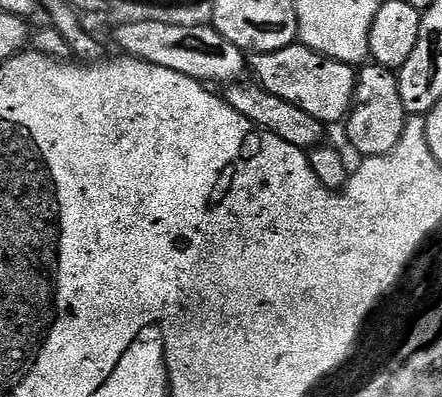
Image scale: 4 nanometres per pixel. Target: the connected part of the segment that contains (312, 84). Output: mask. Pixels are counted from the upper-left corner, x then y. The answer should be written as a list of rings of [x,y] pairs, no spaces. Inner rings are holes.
[[[294,43],[283,47],[279,51],[270,53],[259,53],[252,58],[251,73],[254,73],[256,80],[271,95],[279,95],[279,99],[287,99],[287,103],[295,103],[295,107],[307,111],[307,115],[315,115],[321,124],[326,127],[332,127],[333,124],[344,122],[349,116],[349,110],[353,107],[353,96],[357,90],[358,70],[352,65],[336,61],[330,57],[325,57],[321,53],[308,49],[306,45]]]

